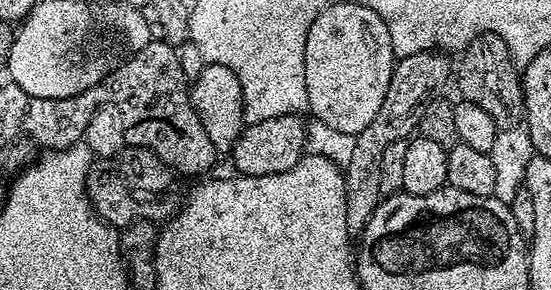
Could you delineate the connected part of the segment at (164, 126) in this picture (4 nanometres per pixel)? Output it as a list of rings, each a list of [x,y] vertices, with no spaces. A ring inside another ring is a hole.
[[[151,40],[145,47],[135,51],[124,63],[117,65],[111,71],[110,82],[112,80],[112,98],[111,101],[116,104],[122,104],[122,113],[124,115],[124,141],[128,146],[141,146],[150,152],[154,152],[154,156],[158,156],[158,160],[162,160],[173,172],[180,174],[204,174],[207,175],[212,165],[218,159],[218,153],[214,144],[211,143],[210,136],[207,135],[206,128],[203,126],[202,120],[199,118],[198,112],[192,106],[192,95],[190,93],[190,81],[183,74],[182,64],[179,63],[179,56],[177,54],[177,47],[163,40]]]

